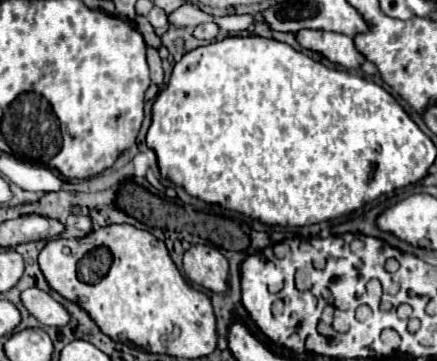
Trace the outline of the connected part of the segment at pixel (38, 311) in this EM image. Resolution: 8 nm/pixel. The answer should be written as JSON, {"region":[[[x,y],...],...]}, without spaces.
{"region":[[[33,287],[33,289],[25,289],[21,293],[23,305],[27,307],[27,311],[41,323],[41,325],[53,325],[53,327],[65,327],[71,321],[71,315],[67,313],[67,309],[55,301],[49,293]]]}

